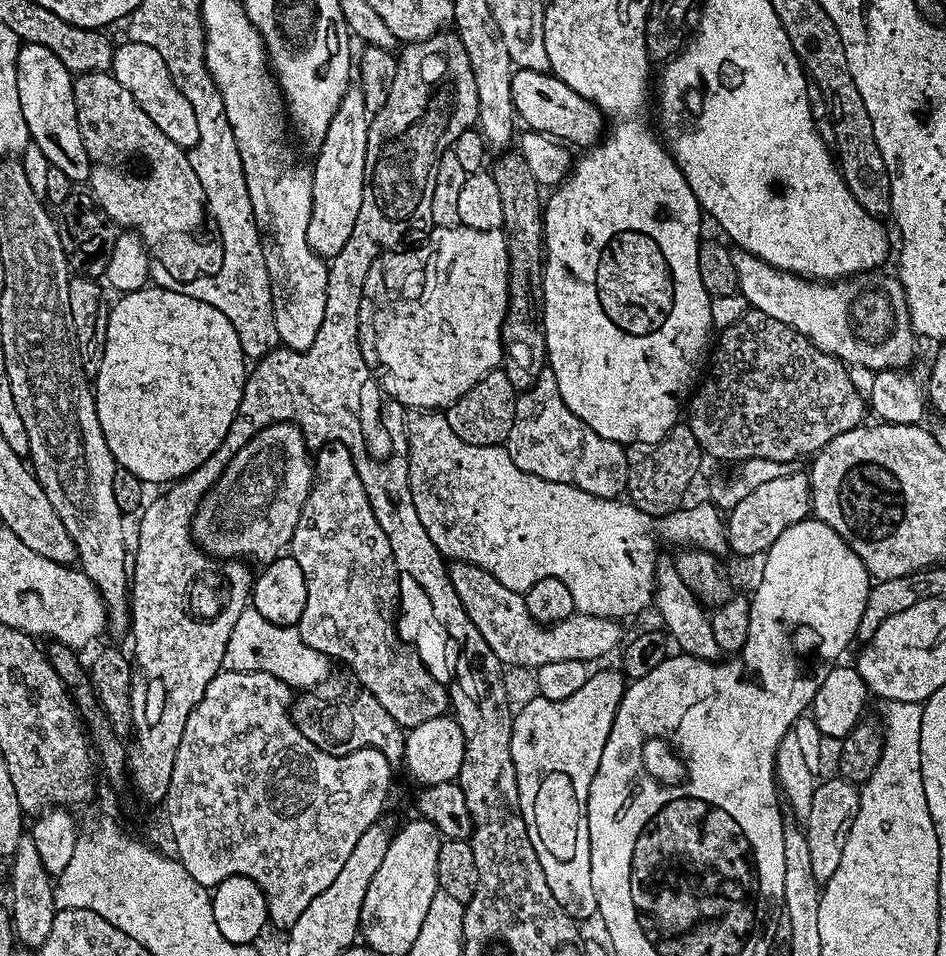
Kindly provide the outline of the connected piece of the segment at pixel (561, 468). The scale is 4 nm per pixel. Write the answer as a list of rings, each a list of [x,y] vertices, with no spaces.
[[[545,366],[538,374],[536,381],[523,389],[516,397],[516,413],[512,429],[506,441],[506,447],[514,466],[531,476],[537,476],[550,482],[573,484],[575,488],[586,490],[598,498],[614,500],[625,495],[628,487],[628,456],[625,445],[602,438],[586,422],[582,422],[569,410],[566,402],[562,402],[562,394],[558,390],[558,382],[554,378],[554,370]]]

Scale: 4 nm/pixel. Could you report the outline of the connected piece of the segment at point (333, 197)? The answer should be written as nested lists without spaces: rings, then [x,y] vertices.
[[[359,86],[349,87],[342,98],[334,118],[324,135],[324,141],[315,149],[316,165],[311,165],[312,174],[312,213],[310,226],[306,230],[306,238],[312,251],[319,256],[331,258],[337,256],[350,239],[354,231],[354,222],[358,222],[358,210],[362,210],[362,194],[364,193],[364,171],[366,170],[366,138],[368,137],[368,121],[370,114],[366,110],[366,98],[362,96]]]

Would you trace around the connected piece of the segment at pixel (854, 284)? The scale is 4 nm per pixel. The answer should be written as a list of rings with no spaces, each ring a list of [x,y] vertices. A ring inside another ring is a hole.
[[[736,250],[732,257],[734,270],[738,270],[738,290],[755,311],[770,314],[770,318],[778,318],[778,322],[802,334],[811,344],[818,346],[818,350],[836,356],[845,366],[861,364],[862,367],[869,368],[869,373],[872,374],[909,367],[907,364],[916,352],[918,337],[908,322],[904,288],[895,275],[883,276],[880,270],[865,270],[842,280],[824,283],[778,270],[749,252]]]

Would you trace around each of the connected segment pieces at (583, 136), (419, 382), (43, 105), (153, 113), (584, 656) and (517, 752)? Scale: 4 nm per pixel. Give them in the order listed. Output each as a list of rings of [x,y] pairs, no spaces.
[[[521,68],[512,74],[512,106],[517,117],[525,120],[533,132],[545,132],[551,139],[561,141],[580,150],[587,150],[605,135],[606,117],[596,105],[582,94],[570,90],[551,71],[539,72]]]
[[[457,226],[433,227],[425,240],[428,241],[421,248],[409,252],[388,250],[377,256],[363,291],[367,295],[369,292],[376,303],[372,328],[376,331],[376,360],[384,367],[378,372],[383,391],[412,408],[408,410],[444,410],[487,372],[501,367],[504,345],[500,331],[508,312],[508,238],[499,228],[474,230]]]
[[[22,50],[16,59],[18,98],[22,102],[22,118],[26,118],[31,143],[36,144],[38,150],[46,154],[49,165],[62,170],[66,178],[74,182],[87,181],[90,176],[88,155],[82,142],[72,85],[68,82],[65,84],[32,84],[32,71],[36,68],[35,54],[37,55],[32,50]]]
[[[124,42],[112,53],[112,66],[110,69],[113,76],[130,94],[134,94],[134,102],[150,114],[154,126],[170,138],[180,148],[190,150],[196,145],[198,138],[198,118],[194,118],[194,106],[186,102],[186,98],[174,86],[174,78],[170,78],[170,70],[166,62],[162,62],[162,54],[154,50],[154,46],[146,46],[142,42]]]
[[[456,562],[451,565],[450,575],[454,590],[458,590],[458,598],[462,598],[466,614],[470,614],[470,622],[478,626],[478,634],[486,638],[486,646],[494,650],[505,666],[513,664],[516,668],[535,670],[550,662],[593,662],[599,656],[614,651],[620,644],[620,628],[615,619],[573,611],[572,615],[557,619],[551,626],[541,626],[530,614],[527,599],[521,593],[502,586],[502,582],[498,582],[498,578],[489,572],[472,564]]]
[[[593,671],[586,686],[578,694],[570,694],[565,700],[548,700],[545,696],[533,695],[529,704],[524,704],[512,718],[512,761],[518,782],[520,810],[528,827],[538,862],[546,874],[546,882],[566,909],[569,916],[584,922],[587,916],[595,917],[598,909],[596,895],[590,878],[590,834],[588,833],[588,791],[594,774],[600,765],[602,750],[612,732],[616,711],[626,691],[626,680],[616,672]]]

